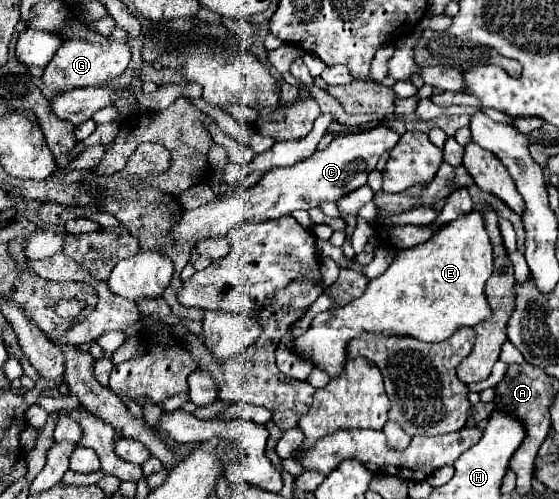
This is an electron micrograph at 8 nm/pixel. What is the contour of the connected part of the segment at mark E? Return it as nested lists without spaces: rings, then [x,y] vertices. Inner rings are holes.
[[[476,212],[464,214],[458,220],[450,222],[446,228],[442,228],[440,234],[436,234],[436,238],[430,238],[426,244],[398,252],[390,268],[382,276],[374,278],[360,298],[348,302],[346,306],[330,308],[318,314],[312,320],[308,332],[292,340],[288,348],[294,354],[298,354],[302,360],[308,360],[316,368],[324,370],[330,378],[336,378],[342,374],[346,366],[348,342],[362,332],[382,334],[382,336],[410,336],[422,342],[444,342],[456,330],[464,326],[474,328],[478,326],[478,322],[484,322],[486,318],[492,316],[492,308],[484,294],[484,286],[490,274],[492,274],[492,246],[484,230],[482,216]]]

